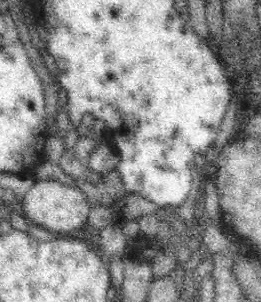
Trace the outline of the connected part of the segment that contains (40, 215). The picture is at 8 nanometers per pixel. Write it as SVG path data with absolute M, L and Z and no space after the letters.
M57 181L35 182L27 189L23 197L19 197L25 219L43 229L47 229L58 236L66 236L69 231L80 229L89 215L87 196L79 188L62 185Z

